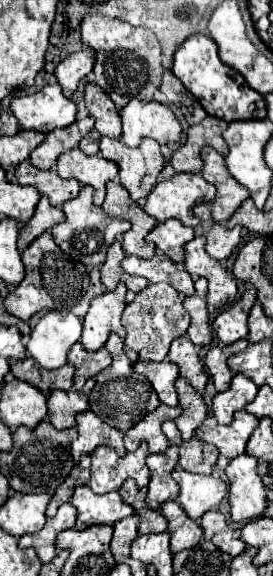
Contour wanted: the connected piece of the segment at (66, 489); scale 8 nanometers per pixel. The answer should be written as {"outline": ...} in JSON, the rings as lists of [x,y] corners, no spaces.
{"outline":[[[70,474],[60,486],[58,486],[58,490],[54,492],[54,496],[52,496],[52,500],[50,500],[50,504],[48,504],[48,510],[46,510],[46,516],[50,514],[50,518],[56,514],[56,510],[58,510],[58,506],[60,504],[64,504],[64,502],[70,502],[70,498],[72,498],[72,492],[74,492],[74,488],[80,484],[80,480],[74,476],[74,474]]]}

